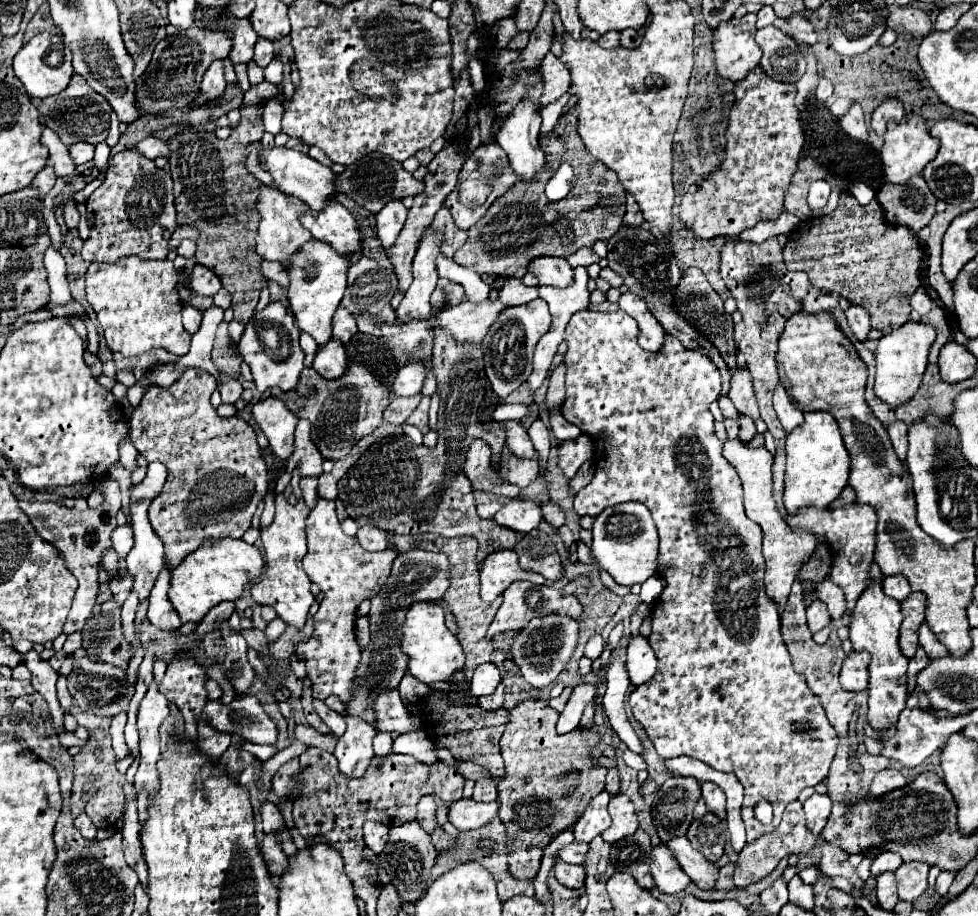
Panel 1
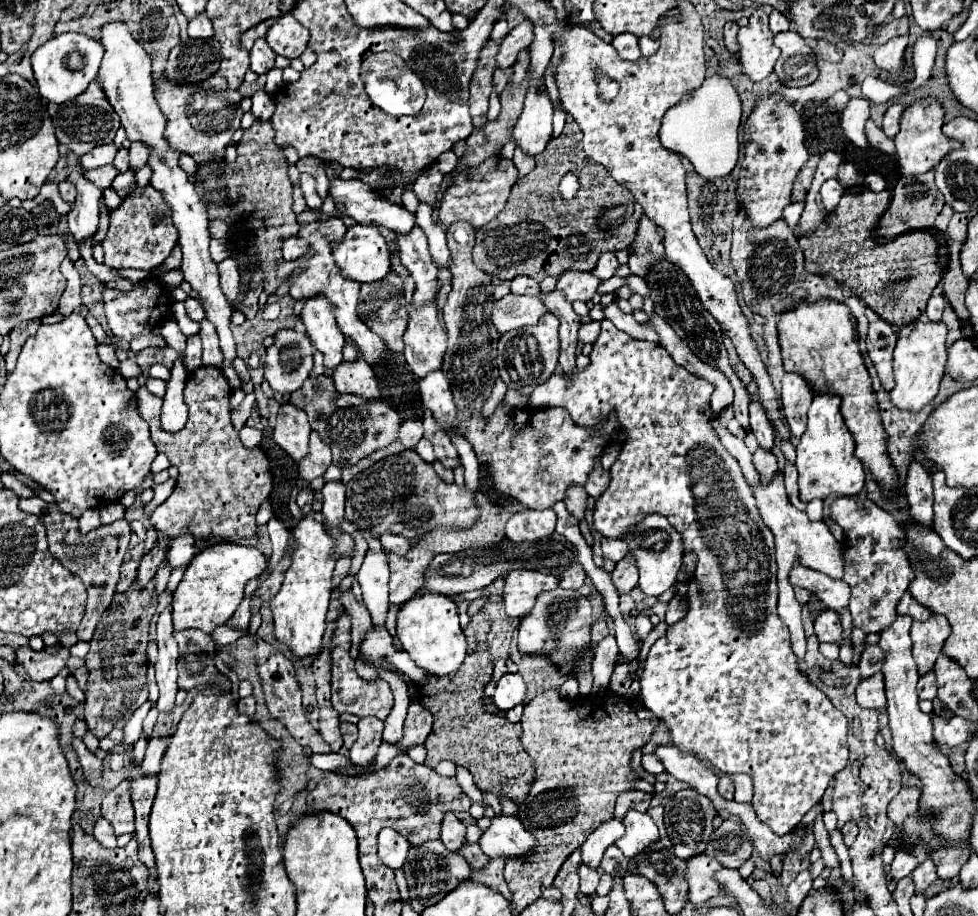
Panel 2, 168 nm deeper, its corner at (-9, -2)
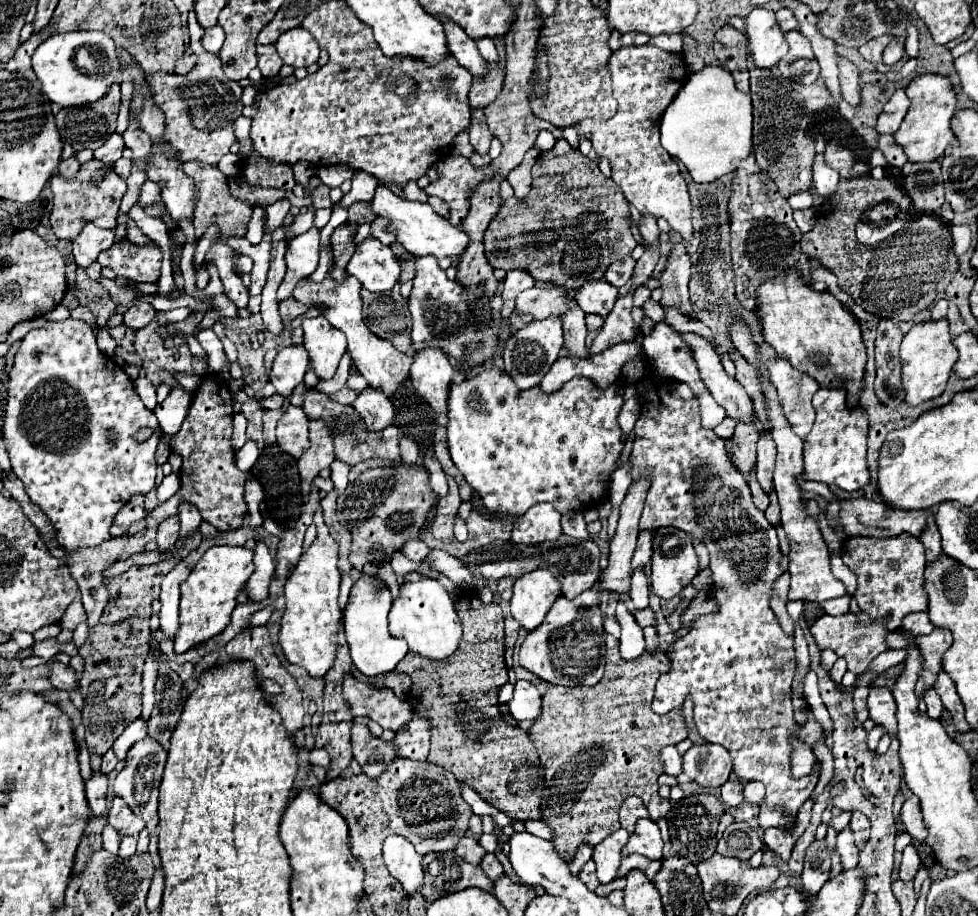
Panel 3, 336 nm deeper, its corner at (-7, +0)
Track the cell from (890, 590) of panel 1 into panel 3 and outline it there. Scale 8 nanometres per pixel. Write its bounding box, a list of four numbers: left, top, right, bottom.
[902,613,934,637]

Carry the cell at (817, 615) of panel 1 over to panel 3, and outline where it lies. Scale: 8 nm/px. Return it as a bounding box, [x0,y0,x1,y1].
[810,613,890,675]

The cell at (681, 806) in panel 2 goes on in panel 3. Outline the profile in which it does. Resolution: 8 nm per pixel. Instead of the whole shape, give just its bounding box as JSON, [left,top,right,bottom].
[668,793,726,865]

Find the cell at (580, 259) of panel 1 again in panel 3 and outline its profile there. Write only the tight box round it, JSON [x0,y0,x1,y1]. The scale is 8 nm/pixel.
[604,257,636,287]

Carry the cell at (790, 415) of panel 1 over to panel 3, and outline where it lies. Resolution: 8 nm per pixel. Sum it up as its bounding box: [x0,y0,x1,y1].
[766,357,818,439]

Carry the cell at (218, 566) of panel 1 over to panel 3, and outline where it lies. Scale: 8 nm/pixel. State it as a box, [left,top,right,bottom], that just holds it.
[174,547,254,653]

